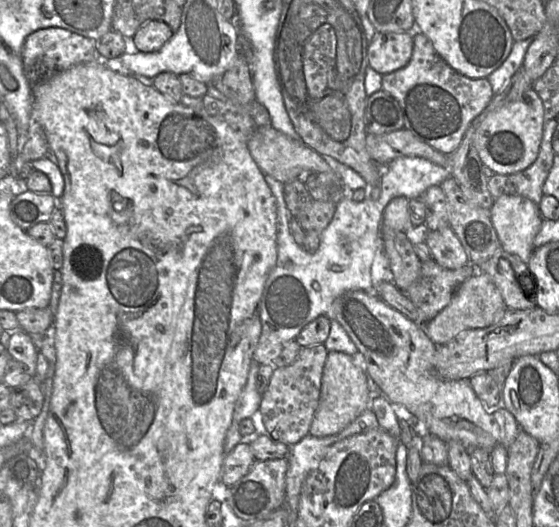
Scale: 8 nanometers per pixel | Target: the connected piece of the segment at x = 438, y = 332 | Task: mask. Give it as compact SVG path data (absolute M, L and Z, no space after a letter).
M476 272L458 287L448 306L424 325L424 331L436 346L441 346L465 331L491 326L506 309L508 308L494 282L487 275Z

